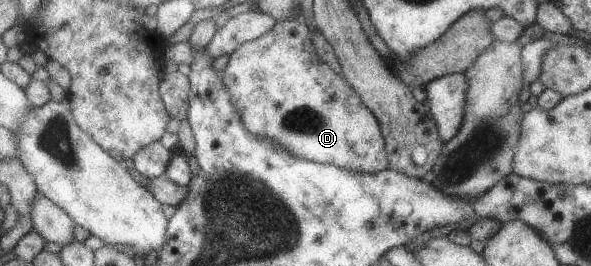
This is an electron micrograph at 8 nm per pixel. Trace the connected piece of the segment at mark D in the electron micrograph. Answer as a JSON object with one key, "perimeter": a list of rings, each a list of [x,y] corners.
{"perimeter":[[[305,19],[279,21],[264,37],[241,45],[224,71],[247,127],[261,139],[283,143],[297,157],[362,173],[389,170],[381,121],[356,88],[321,60]]]}

